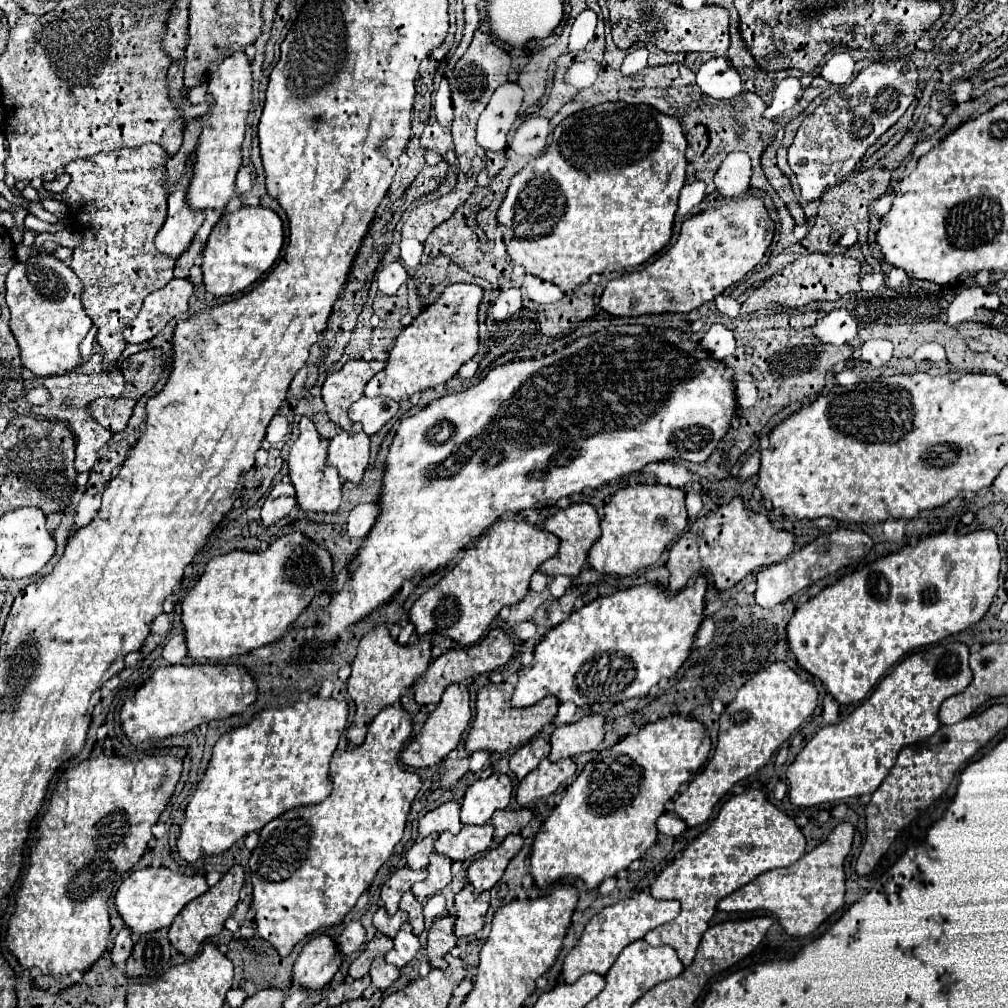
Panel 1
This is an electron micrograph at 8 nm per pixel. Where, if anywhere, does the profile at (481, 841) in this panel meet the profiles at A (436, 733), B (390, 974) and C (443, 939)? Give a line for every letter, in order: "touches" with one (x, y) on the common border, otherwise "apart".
A: apart
B: apart
C: apart

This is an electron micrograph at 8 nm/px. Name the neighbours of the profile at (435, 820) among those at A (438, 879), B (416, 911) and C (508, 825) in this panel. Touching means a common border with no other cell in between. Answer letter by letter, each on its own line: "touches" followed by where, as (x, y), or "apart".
A: apart
B: apart
C: apart

